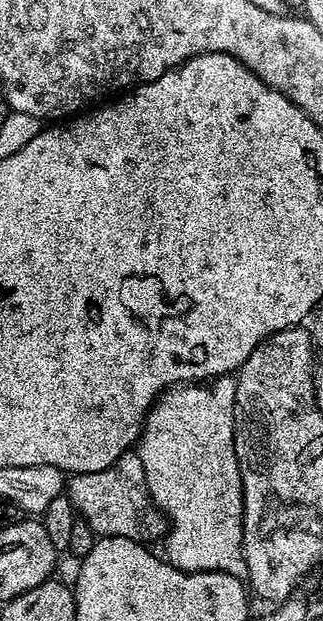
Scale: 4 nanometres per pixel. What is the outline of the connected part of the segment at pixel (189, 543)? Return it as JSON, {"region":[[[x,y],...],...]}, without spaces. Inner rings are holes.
{"region":[[[232,376],[211,379],[210,384],[181,384],[164,391],[156,399],[155,406],[148,411],[148,418],[144,421],[144,430],[140,433],[138,453],[142,460],[142,468],[146,472],[146,484],[148,485],[148,497],[152,503],[164,515],[170,523],[170,529],[163,539],[163,553],[167,561],[177,566],[180,570],[190,572],[202,572],[203,570],[221,570],[227,574],[237,576],[245,573],[244,568],[244,489],[240,479],[240,465],[234,452],[234,428],[232,427],[232,405],[234,404],[234,392],[236,391],[236,379]]]}

